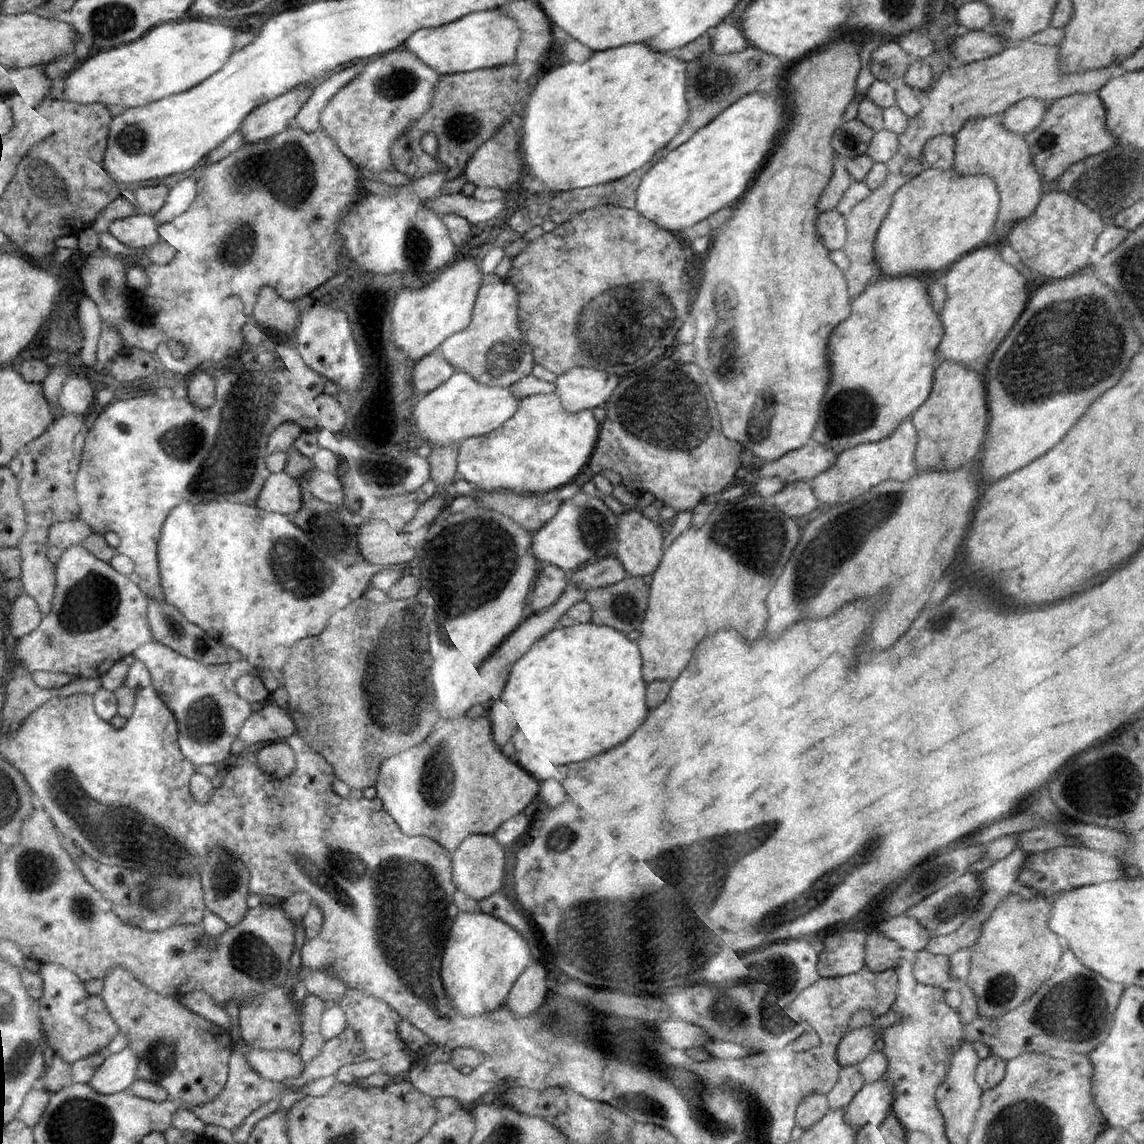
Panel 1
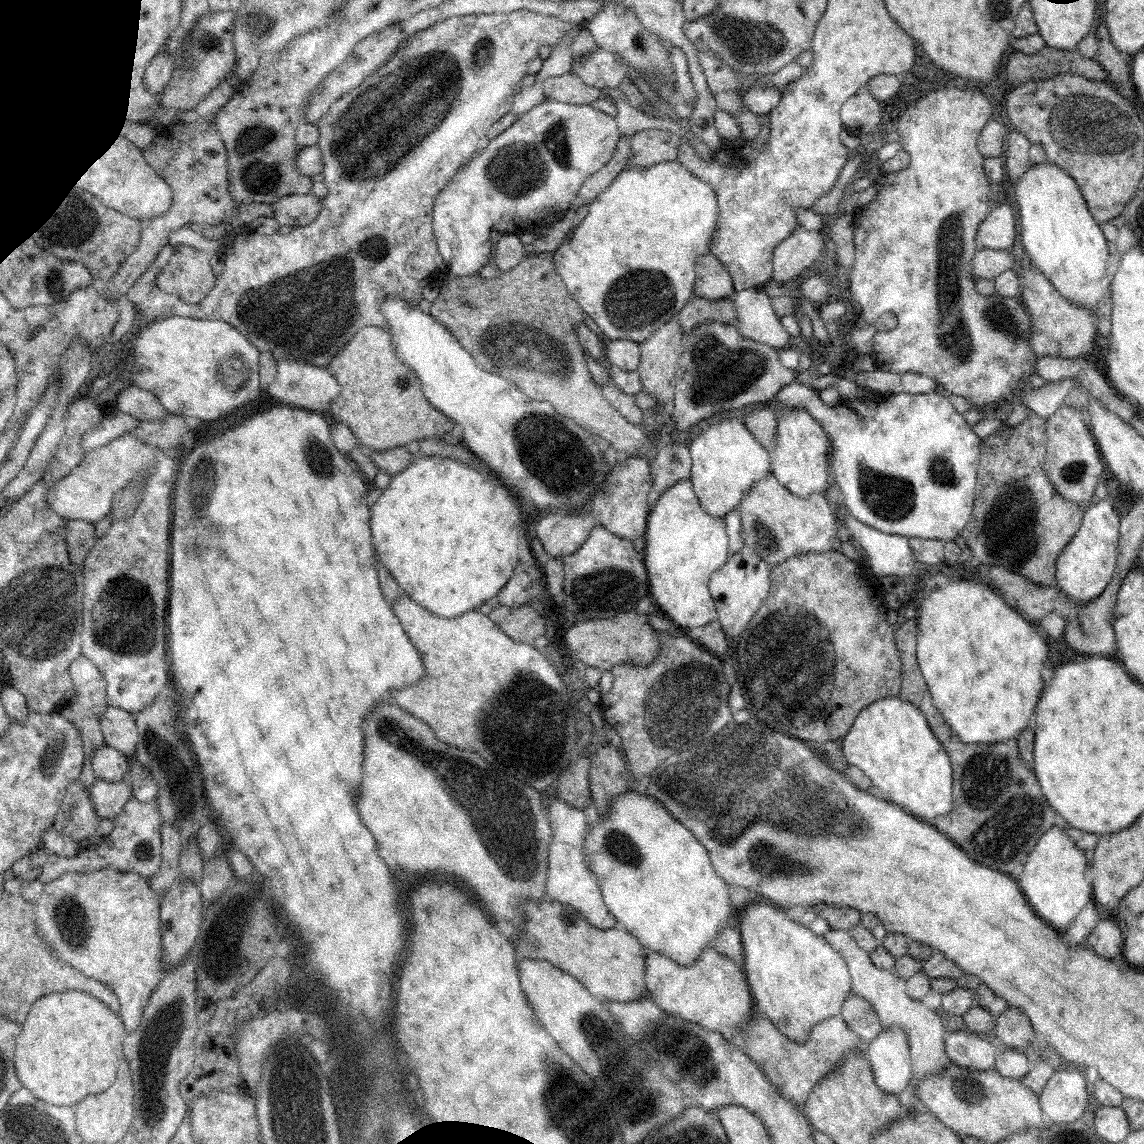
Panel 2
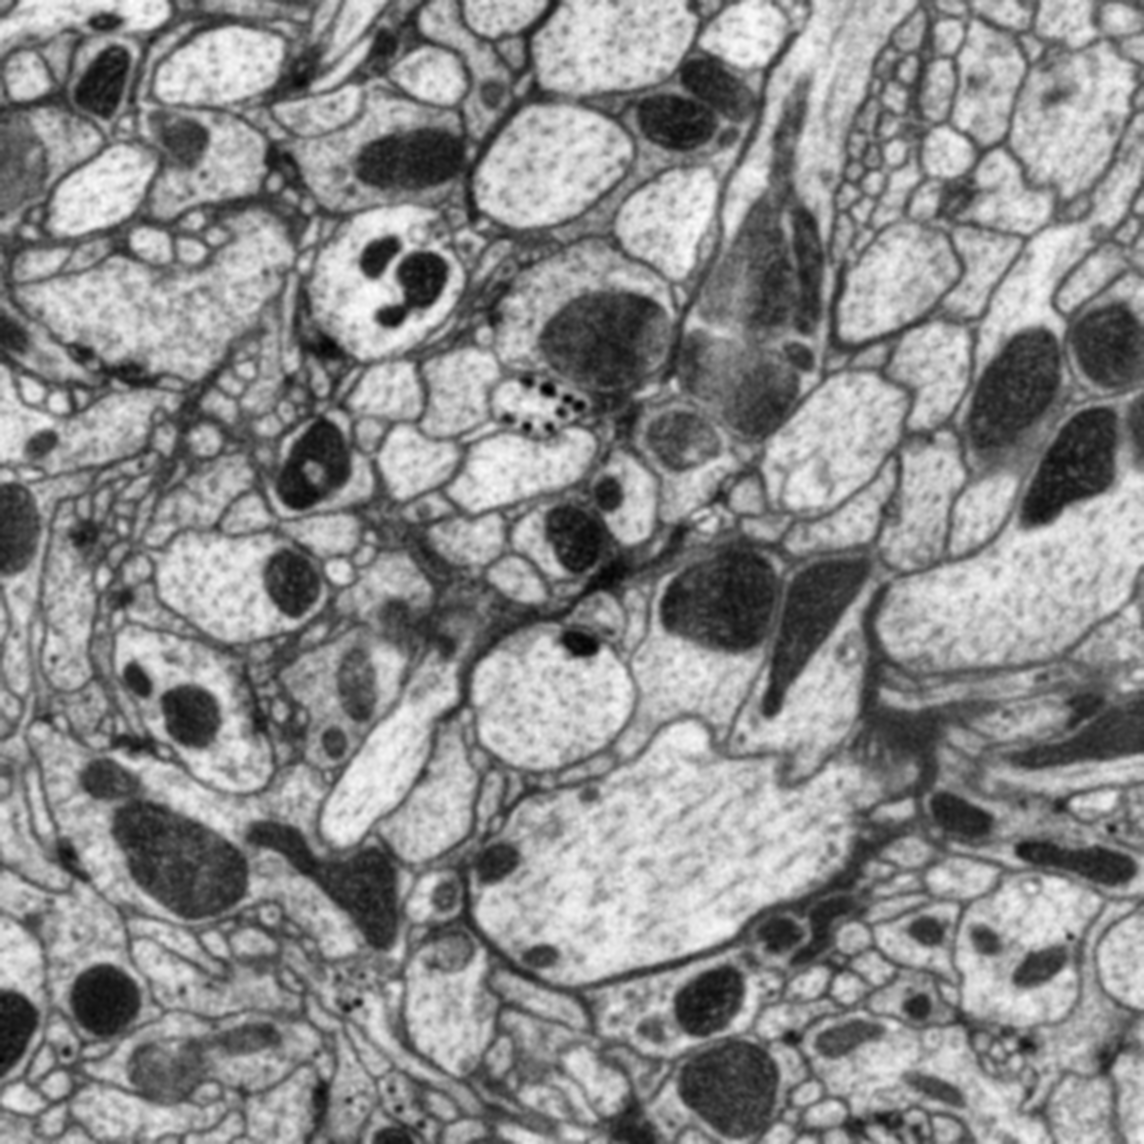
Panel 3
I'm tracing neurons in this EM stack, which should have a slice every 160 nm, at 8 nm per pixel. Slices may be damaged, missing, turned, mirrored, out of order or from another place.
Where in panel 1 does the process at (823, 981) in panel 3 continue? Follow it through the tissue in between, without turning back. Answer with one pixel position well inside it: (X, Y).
(843, 954)

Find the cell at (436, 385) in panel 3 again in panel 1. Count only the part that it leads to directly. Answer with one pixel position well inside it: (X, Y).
(493, 350)

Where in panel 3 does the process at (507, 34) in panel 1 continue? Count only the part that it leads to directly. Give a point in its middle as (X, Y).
(437, 77)

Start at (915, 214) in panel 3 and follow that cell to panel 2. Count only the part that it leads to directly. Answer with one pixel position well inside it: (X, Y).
(856, 1012)

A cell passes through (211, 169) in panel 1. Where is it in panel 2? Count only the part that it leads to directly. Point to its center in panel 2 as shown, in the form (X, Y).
(914, 243)

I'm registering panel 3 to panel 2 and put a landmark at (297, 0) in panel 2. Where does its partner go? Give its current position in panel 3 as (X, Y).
(76, 968)

